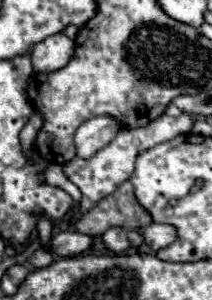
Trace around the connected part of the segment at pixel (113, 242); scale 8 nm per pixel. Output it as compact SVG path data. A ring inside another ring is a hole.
M110 227L104 235L102 235L102 241L104 245L114 251L114 253L122 253L126 249L130 249L130 241L126 237L126 231L120 229L120 227Z

